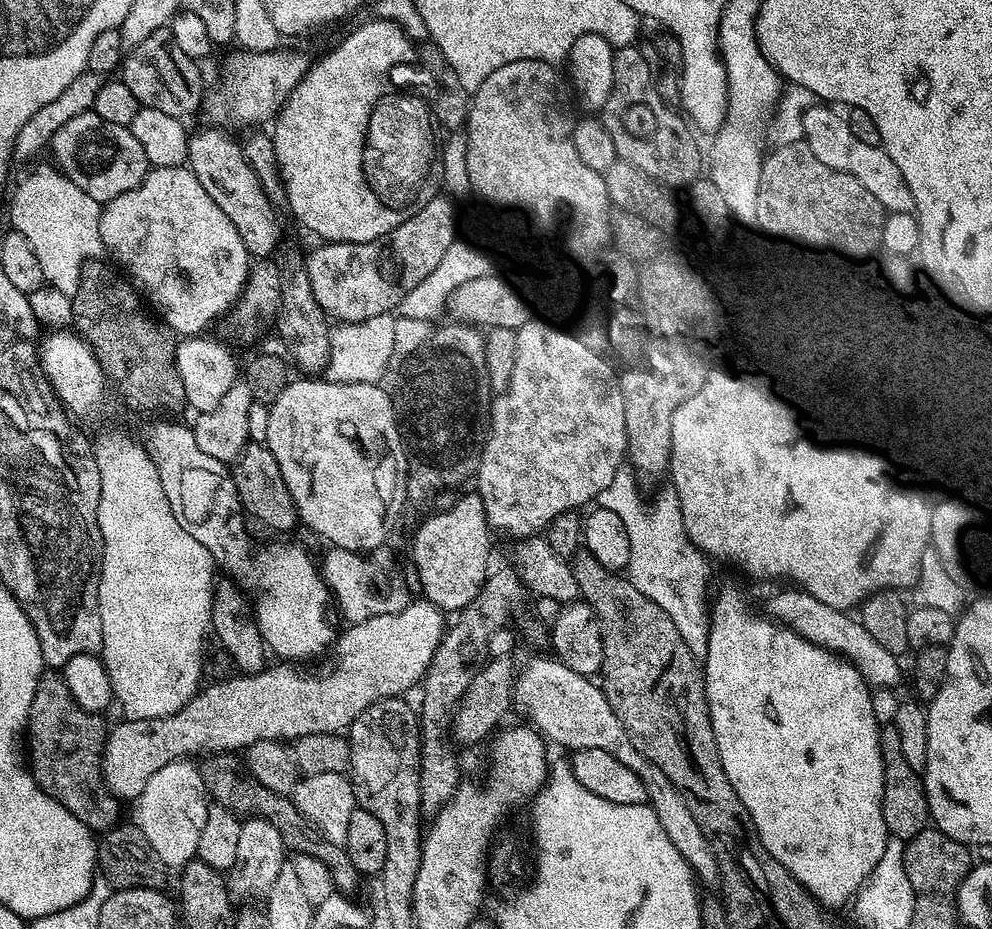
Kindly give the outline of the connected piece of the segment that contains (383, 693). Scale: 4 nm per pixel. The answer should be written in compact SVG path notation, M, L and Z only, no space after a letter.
M413 599L404 609L398 610L397 613L381 614L374 618L368 618L365 621L358 621L356 623L349 623L348 629L341 631L334 641L334 652L336 656L336 669L333 670L329 676L311 676L308 672L303 672L303 667L297 666L292 662L276 662L271 666L265 666L261 672L256 672L252 676L245 676L237 674L231 676L228 680L218 680L209 683L207 686L201 687L196 695L182 706L182 710L178 710L172 716L163 716L162 718L150 718L149 720L129 720L127 718L121 719L121 724L111 725L110 731L107 733L104 742L104 754L102 757L102 775L104 777L104 786L108 789L111 795L115 796L121 802L127 800L135 801L142 794L146 787L146 782L150 781L162 766L167 763L172 763L175 760L183 760L185 758L200 758L205 754L215 754L218 752L231 752L233 754L239 753L241 750L247 750L254 742L262 742L263 740L279 740L284 742L295 742L302 735L308 734L326 734L327 732L343 733L351 724L358 718L358 714L362 714L362 710L369 708L374 702L385 700L388 696L395 696L397 698L403 697L404 692L408 692L412 687L419 685L424 679L424 673L427 672L430 662L434 658L434 650L439 646L441 638L444 637L446 631L446 616L440 611L438 606L434 606L426 599Z

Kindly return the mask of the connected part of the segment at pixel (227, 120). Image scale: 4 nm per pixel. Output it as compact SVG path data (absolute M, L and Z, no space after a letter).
M235 50L224 60L224 69L220 72L220 85L216 88L216 93L212 97L207 97L203 105L203 115L208 115L213 125L228 126L224 124L233 124L240 128L243 124L256 124L252 126L264 126L264 124L277 115L279 109L283 108L288 95L298 86L298 82L308 73L310 60L307 60L300 52L280 52L273 50L270 52L249 52L247 50Z

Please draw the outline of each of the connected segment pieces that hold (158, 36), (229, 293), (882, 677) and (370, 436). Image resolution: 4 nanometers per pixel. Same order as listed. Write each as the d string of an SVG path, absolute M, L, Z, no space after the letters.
M162 27L150 34L146 42L142 42L125 55L122 79L126 86L130 86L134 98L138 98L141 108L162 110L162 114L189 118L188 116L201 111L202 97L205 95L200 68L201 65L197 61L182 54L182 49L178 47L178 42L174 42L171 31Z
M187 166L179 168L152 168L148 175L145 176L144 181L138 186L134 186L134 190L126 190L126 194L118 194L118 198L107 201L100 210L100 233L102 234L102 242L105 249L110 253L110 256L112 252L113 258L111 257L111 259L121 269L128 268L128 272L126 271L127 279L131 280L133 285L147 299L148 296L152 299L153 305L151 304L151 307L154 309L155 315L163 320L176 333L177 337L187 338L207 333L209 331L207 328L219 316L220 319L227 317L236 301L239 300L241 292L244 291L244 281L247 279L247 274L250 270L250 263L248 264L250 253L246 250L242 238L238 238L238 230L234 230L234 222L230 222L230 218L226 218L226 214L222 214L218 202L214 202L214 198L210 198L210 194L206 194L206 190L202 190L202 182L198 182L198 178L194 178L191 168Z
M789 587L789 592L780 592L768 604L766 609L769 617L783 622L797 632L802 638L806 638L811 644L822 646L828 652L839 654L843 659L855 666L858 674L862 674L864 681L873 689L895 689L900 680L901 661L890 650L886 650L873 638L866 626L855 615L834 610L834 606L826 606L826 602L818 602L814 594L803 592L798 587Z
M300 378L304 380L293 379L286 387L282 390L282 394L278 394L278 398L273 400L271 404L267 405L266 408L266 419L264 422L265 436L263 443L270 450L270 454L274 454L274 462L278 462L278 470L282 470L282 478L286 482L286 490L290 490L290 494L294 498L296 503L296 515L301 525L305 524L312 532L317 532L324 540L329 540L327 543L331 547L344 547L346 550L359 552L359 553L371 553L376 549L383 549L388 544L388 535L392 532L392 527L396 524L396 519L400 516L400 511L403 510L404 504L408 500L408 450L406 447L406 441L400 430L400 421L396 419L396 406L391 395L388 396L383 392L379 383L373 384L348 384L342 381L334 381L329 378Z

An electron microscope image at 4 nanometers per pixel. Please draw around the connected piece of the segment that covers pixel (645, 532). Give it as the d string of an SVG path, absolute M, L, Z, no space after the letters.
M622 466L614 474L614 482L610 482L610 486L606 486L596 496L595 503L601 508L612 510L625 523L626 534L629 535L627 579L638 590L642 590L650 602L658 602L658 606L670 614L685 640L696 646L703 645L706 640L704 591L708 588L709 557L696 548L686 534L675 491L667 490L652 505L648 505L640 497L639 482L635 471Z

